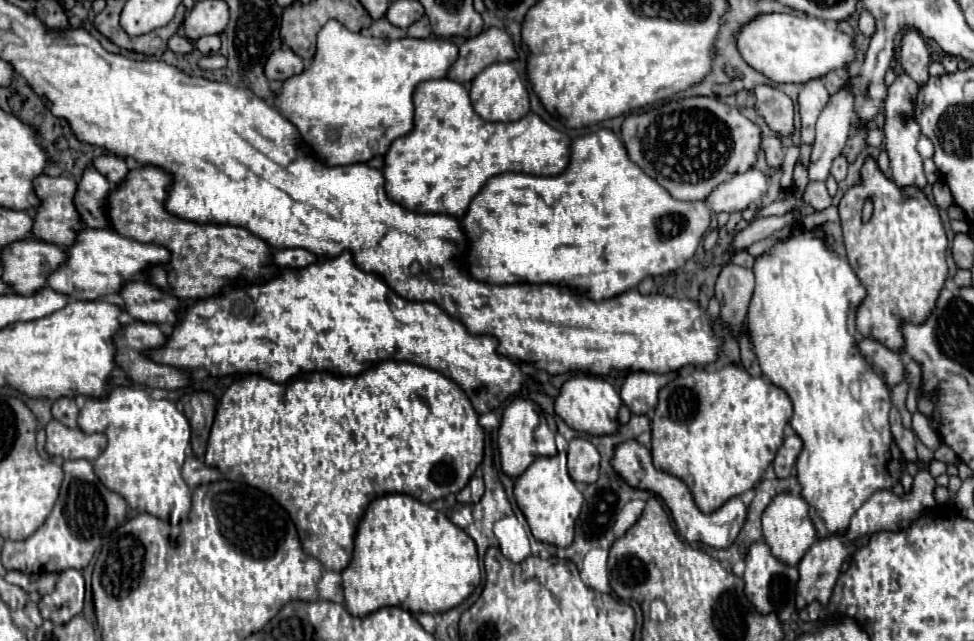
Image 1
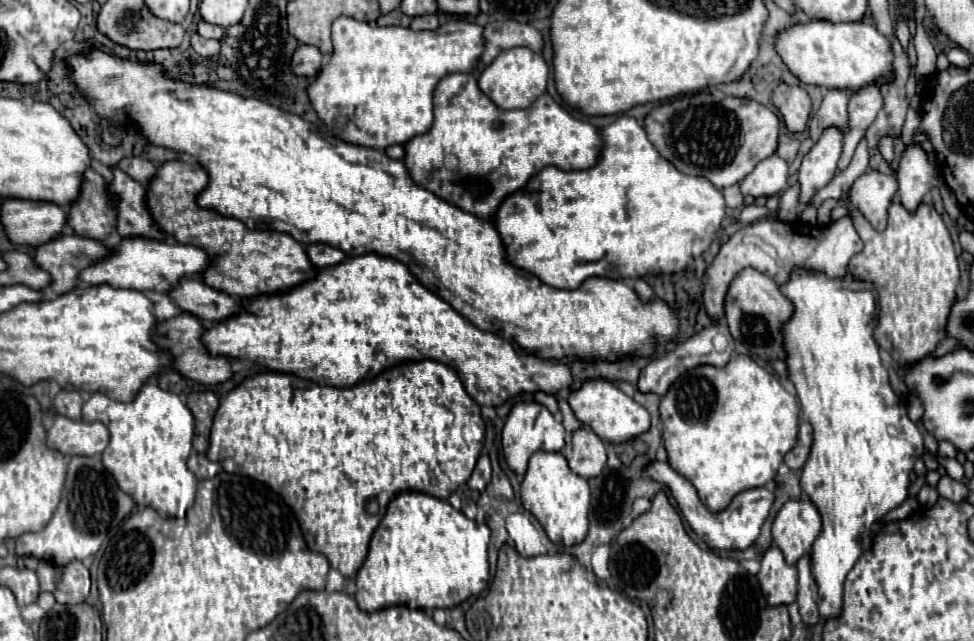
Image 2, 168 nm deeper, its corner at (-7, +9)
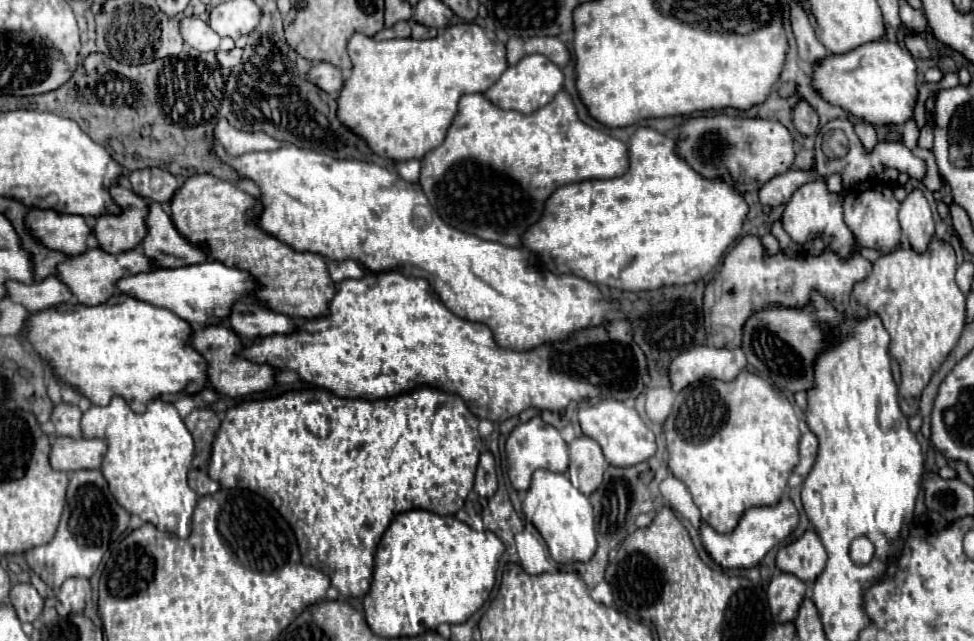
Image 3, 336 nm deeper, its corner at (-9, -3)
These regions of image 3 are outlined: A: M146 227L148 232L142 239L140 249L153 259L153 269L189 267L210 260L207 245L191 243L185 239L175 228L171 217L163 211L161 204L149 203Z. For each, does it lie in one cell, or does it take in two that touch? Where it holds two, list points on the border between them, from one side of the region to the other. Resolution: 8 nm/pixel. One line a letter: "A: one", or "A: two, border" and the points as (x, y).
A: one

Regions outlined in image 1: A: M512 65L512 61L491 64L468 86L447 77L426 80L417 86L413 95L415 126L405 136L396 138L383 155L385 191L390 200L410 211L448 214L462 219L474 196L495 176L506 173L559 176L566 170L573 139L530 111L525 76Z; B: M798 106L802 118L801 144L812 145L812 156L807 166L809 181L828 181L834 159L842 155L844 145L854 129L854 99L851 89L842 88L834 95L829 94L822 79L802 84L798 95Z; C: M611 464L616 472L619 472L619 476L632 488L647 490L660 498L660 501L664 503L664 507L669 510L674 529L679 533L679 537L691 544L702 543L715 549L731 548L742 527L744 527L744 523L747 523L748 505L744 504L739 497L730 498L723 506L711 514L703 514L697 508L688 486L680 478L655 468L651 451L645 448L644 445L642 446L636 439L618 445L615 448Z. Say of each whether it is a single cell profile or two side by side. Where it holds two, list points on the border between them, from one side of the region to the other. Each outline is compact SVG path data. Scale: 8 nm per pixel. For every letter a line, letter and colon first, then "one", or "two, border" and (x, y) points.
A: two, border (468, 86), (468, 95), (472, 108), (483, 119), (488, 121), (514, 120), (530, 112)
B: two, border (831, 95), (828, 102), (821, 109), (814, 124), (813, 143)
C: one

